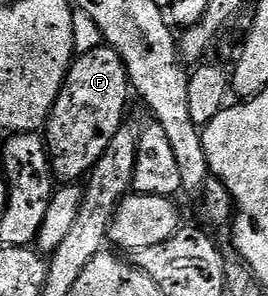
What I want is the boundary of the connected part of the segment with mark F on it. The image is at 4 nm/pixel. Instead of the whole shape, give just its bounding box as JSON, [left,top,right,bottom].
[46,47,130,183]

